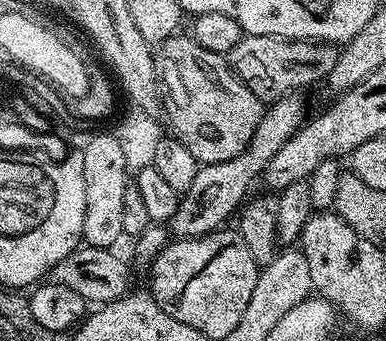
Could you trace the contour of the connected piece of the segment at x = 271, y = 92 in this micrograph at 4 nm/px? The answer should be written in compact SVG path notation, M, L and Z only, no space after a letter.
M245 34L227 55L235 73L263 104L272 104L304 86L324 81L335 66L338 49L328 43L304 42L302 38L276 38Z

